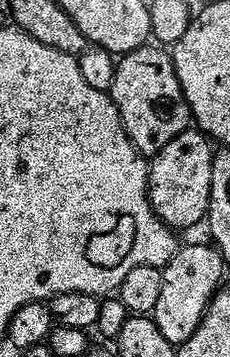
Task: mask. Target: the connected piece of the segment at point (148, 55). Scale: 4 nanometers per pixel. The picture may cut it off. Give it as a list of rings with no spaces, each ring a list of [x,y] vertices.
[[[164,47],[152,48],[135,49],[119,58],[110,96],[129,134],[135,135],[145,150],[158,151],[185,133],[194,118],[176,74],[171,52]]]

